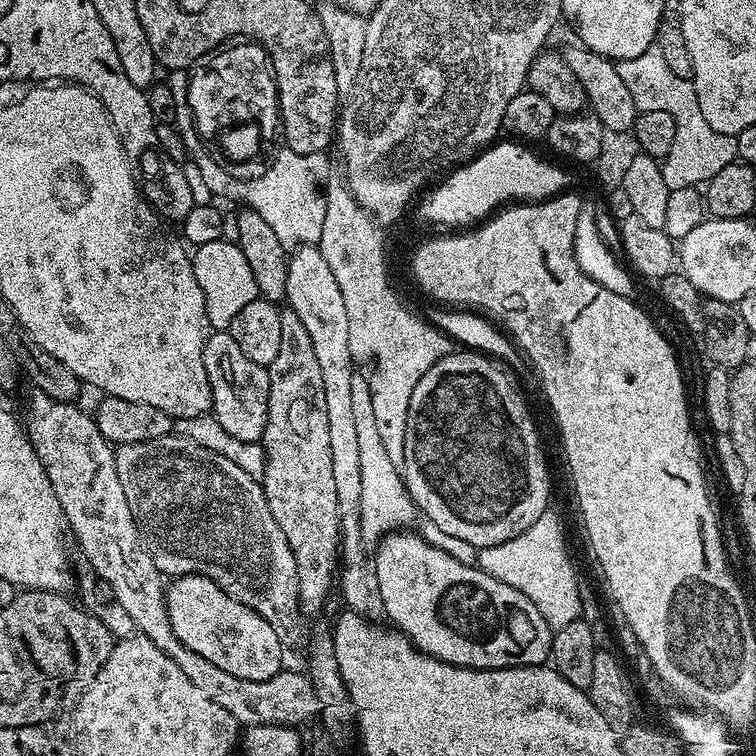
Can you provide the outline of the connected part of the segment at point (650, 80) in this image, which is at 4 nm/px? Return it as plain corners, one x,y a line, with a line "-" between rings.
653,46
638,54
638,58
618,60
615,61
615,65
626,90
630,90
630,98
634,98
637,113
662,110
674,118
676,141
672,150
675,154
667,157
663,165
666,186
669,190
707,185
708,181
714,178
714,174
718,174
718,170
733,164
731,155
708,156
722,144
722,138
714,130
710,130
706,118
702,118
702,110
698,110
698,98
691,80
678,78
678,74
670,70
666,58
662,58
662,50

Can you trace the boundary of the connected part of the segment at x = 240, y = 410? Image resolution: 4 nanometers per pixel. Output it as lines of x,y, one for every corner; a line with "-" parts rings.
213,331
209,335
208,341
204,343
204,365
212,395
210,412
215,416
218,426
222,426
226,434
238,438
238,442
261,443
266,430
270,394
267,367
258,362
250,362
229,331

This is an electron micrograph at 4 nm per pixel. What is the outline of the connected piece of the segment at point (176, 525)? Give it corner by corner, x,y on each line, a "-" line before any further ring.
169,434
153,440
122,444
115,449
115,453
118,479
122,481
122,491
126,493
126,503
130,505
130,514
134,514
134,522
138,526
138,534
142,538
144,548
150,554
150,558
154,558
154,566
158,566
158,570
168,578
208,576
218,586
222,586
222,590
226,590
226,594
230,594
230,598
242,602
242,606
246,606
250,611
266,618
266,622
270,622
270,626
274,626
274,634
278,634
278,638
283,644
292,646
300,639
301,643
305,639
306,628
304,632
303,618
305,619
305,617
302,615
300,606
298,572
294,566
294,554
290,550
290,542
286,542
286,534
282,534
278,522
274,522
274,514
270,514
270,506
266,502
263,483
257,477
246,474
246,470
242,470
242,466
234,466
234,462
230,458
226,458
222,454
214,454
214,450
206,450
206,446
198,446
190,438
179,434

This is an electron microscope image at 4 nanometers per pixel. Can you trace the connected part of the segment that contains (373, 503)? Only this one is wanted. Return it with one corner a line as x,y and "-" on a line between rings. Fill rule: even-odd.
353,378
350,382
350,411
354,413
354,423
358,434
359,474
362,476
362,510
360,526
365,545
372,546
384,539
389,532
398,532
409,527
412,519
417,519
418,509
413,504
404,485
404,477
398,466
390,462
378,435
378,425
374,419
374,402
370,399
367,379

